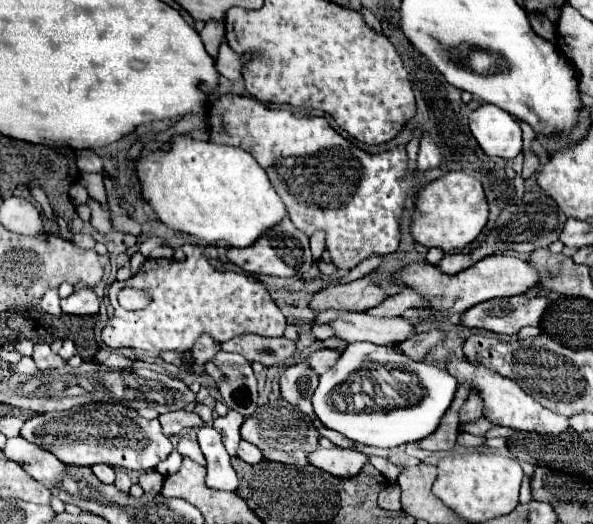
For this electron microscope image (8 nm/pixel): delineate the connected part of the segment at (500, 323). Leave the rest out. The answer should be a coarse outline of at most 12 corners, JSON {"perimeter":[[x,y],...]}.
{"perimeter":[[522,295],[474,305],[462,325],[502,335],[538,327],[550,301]]}

